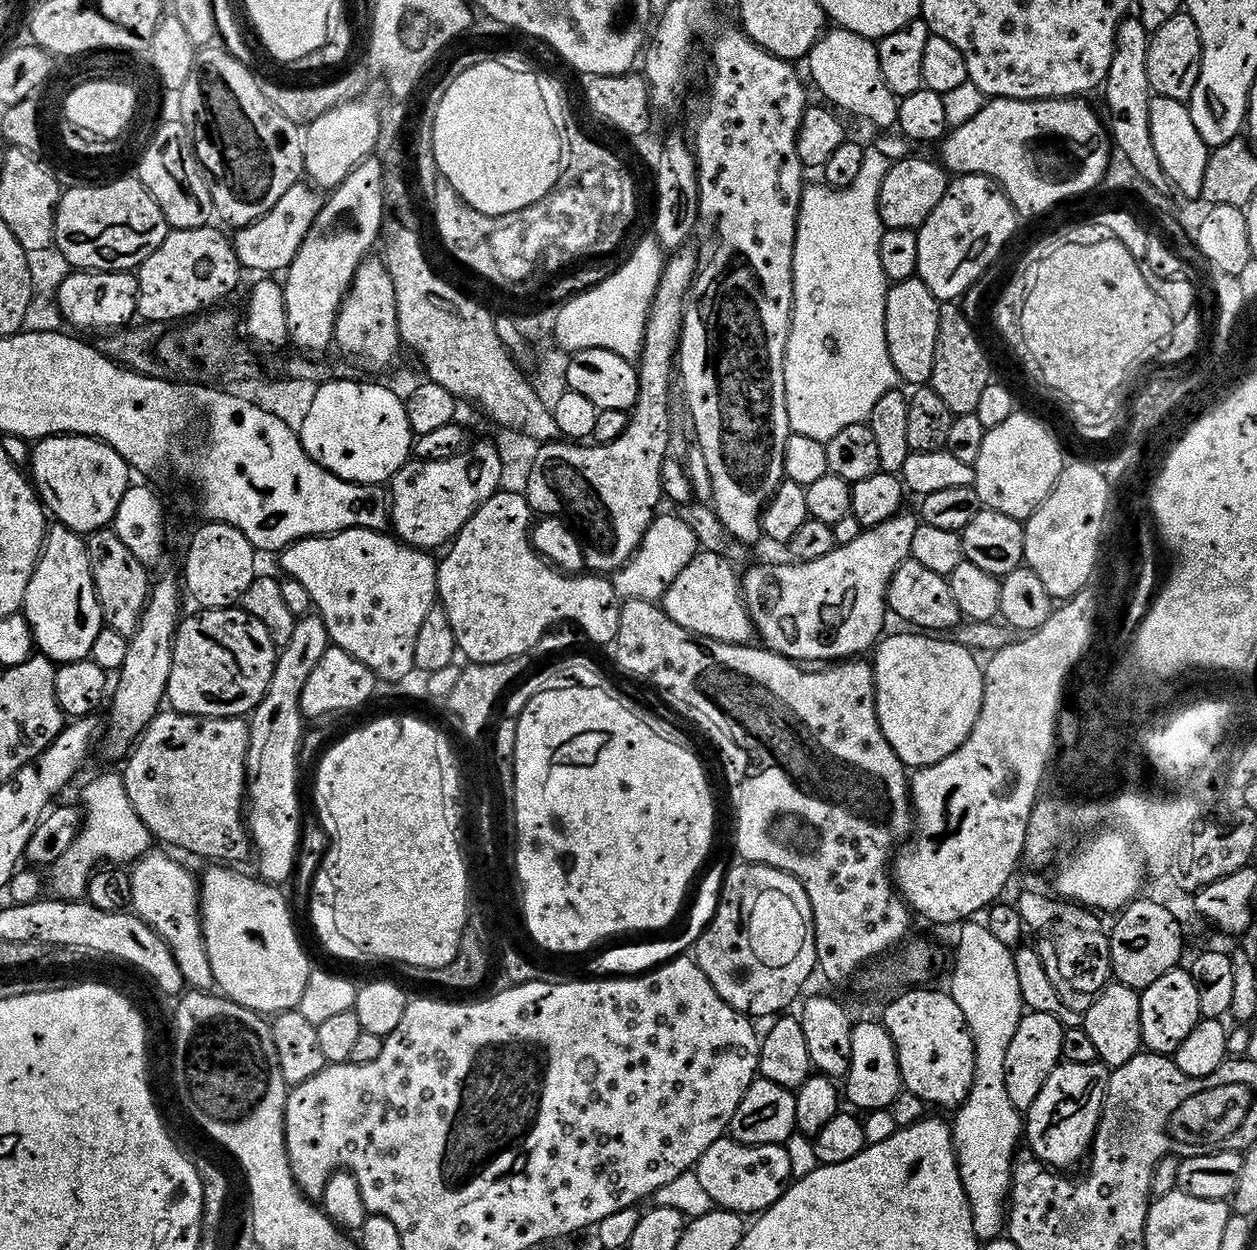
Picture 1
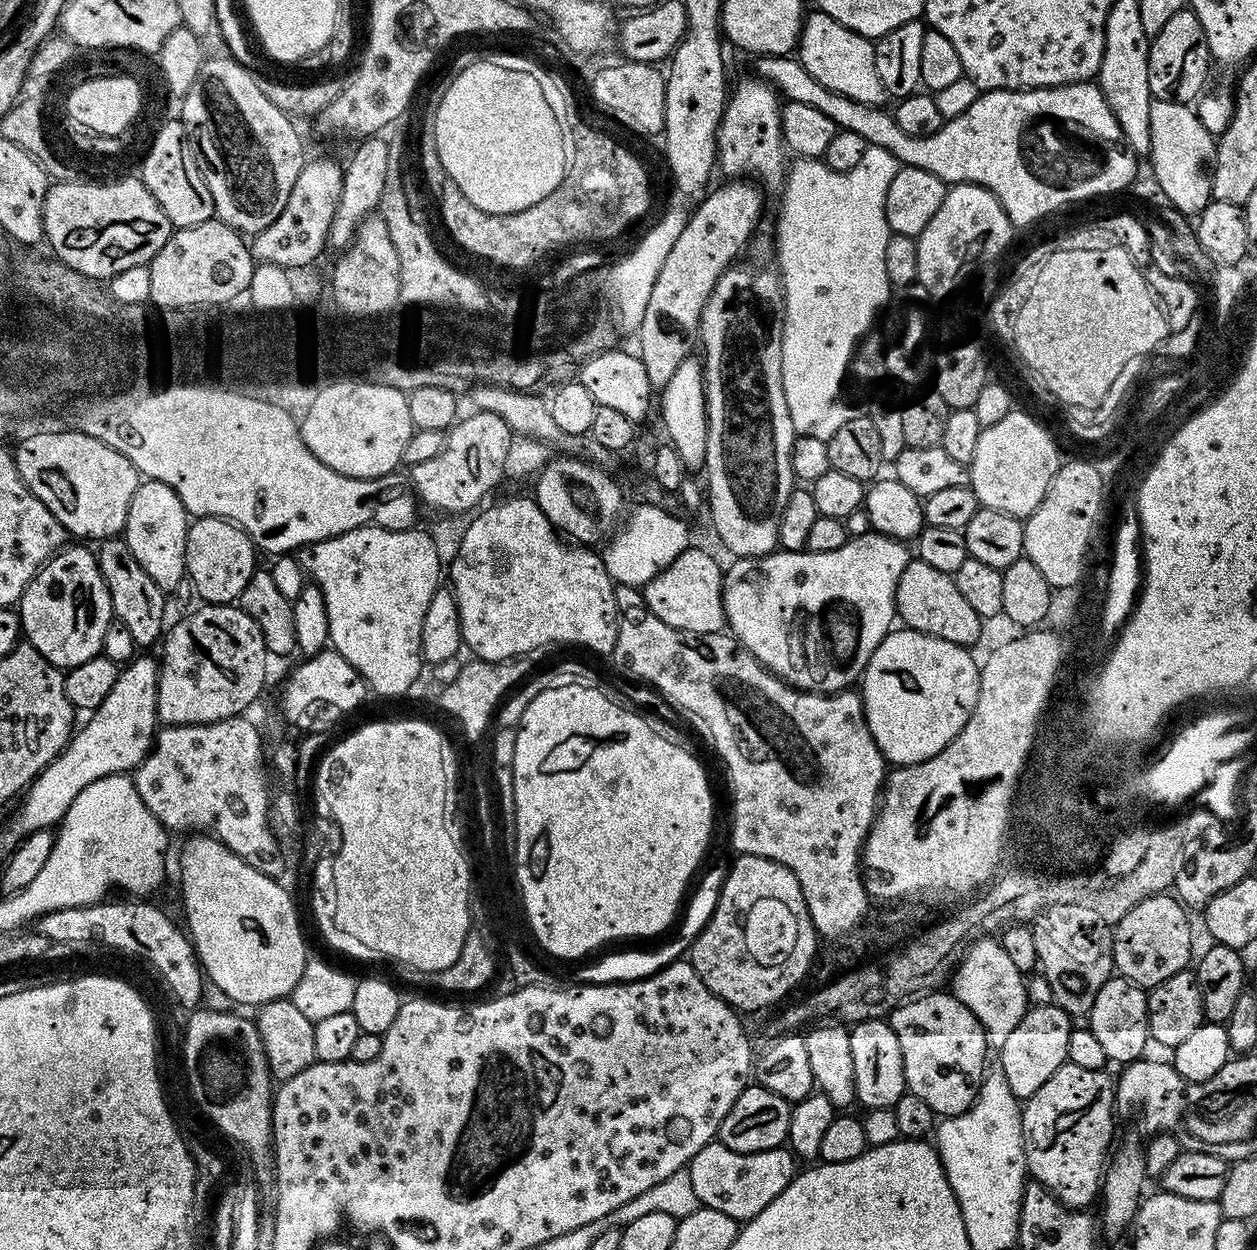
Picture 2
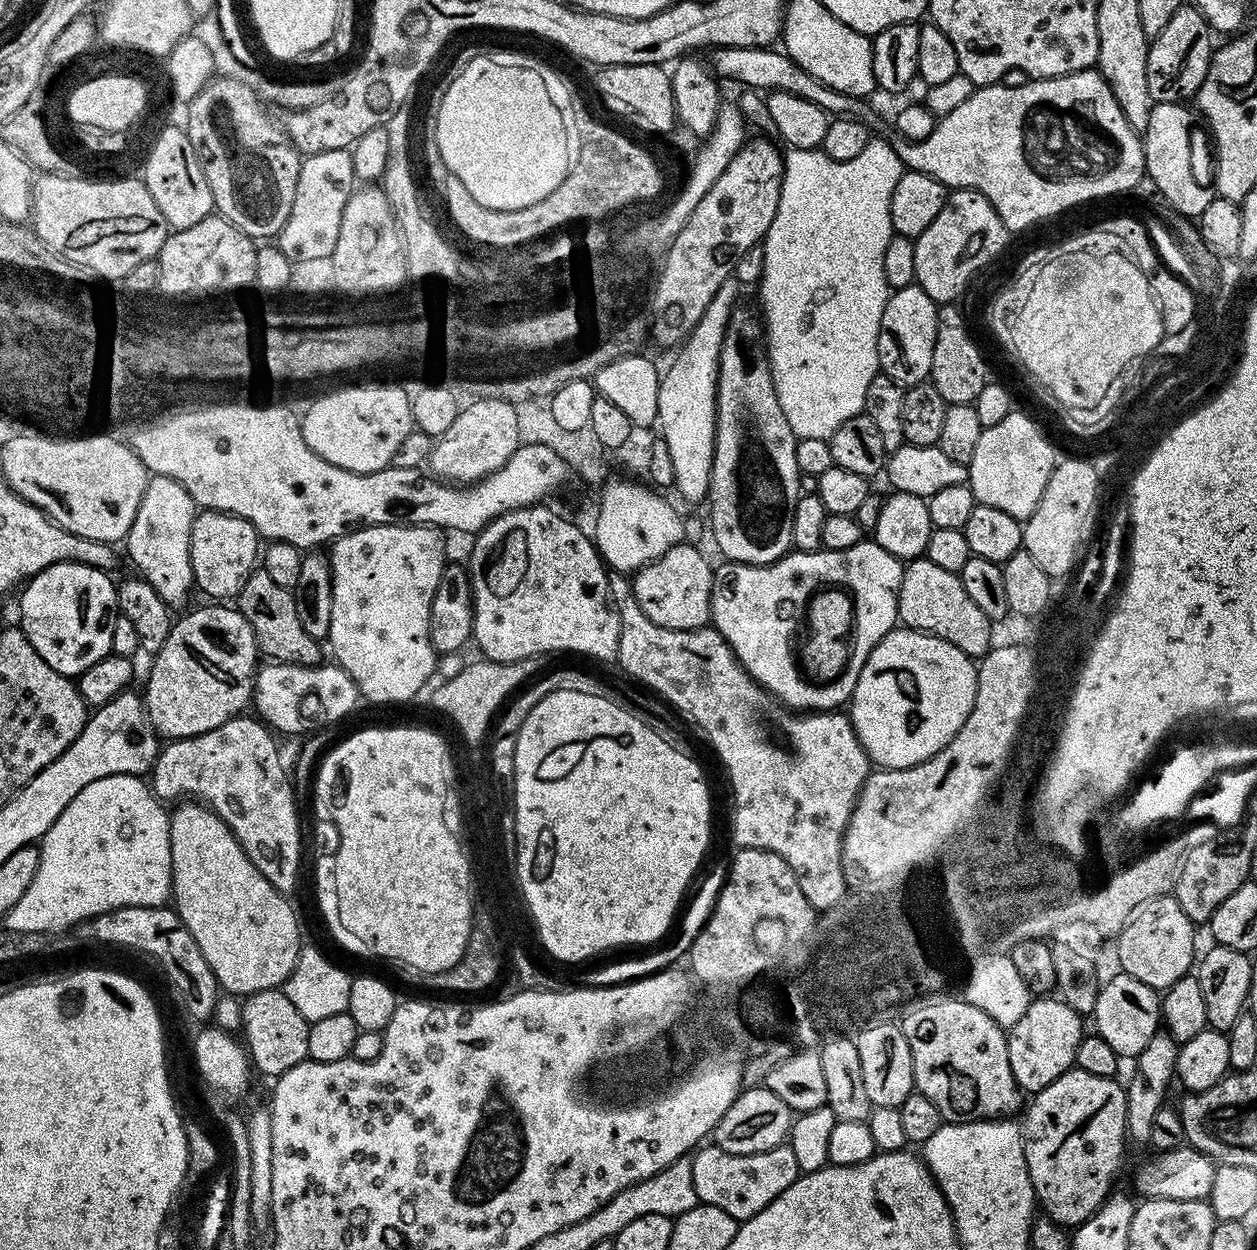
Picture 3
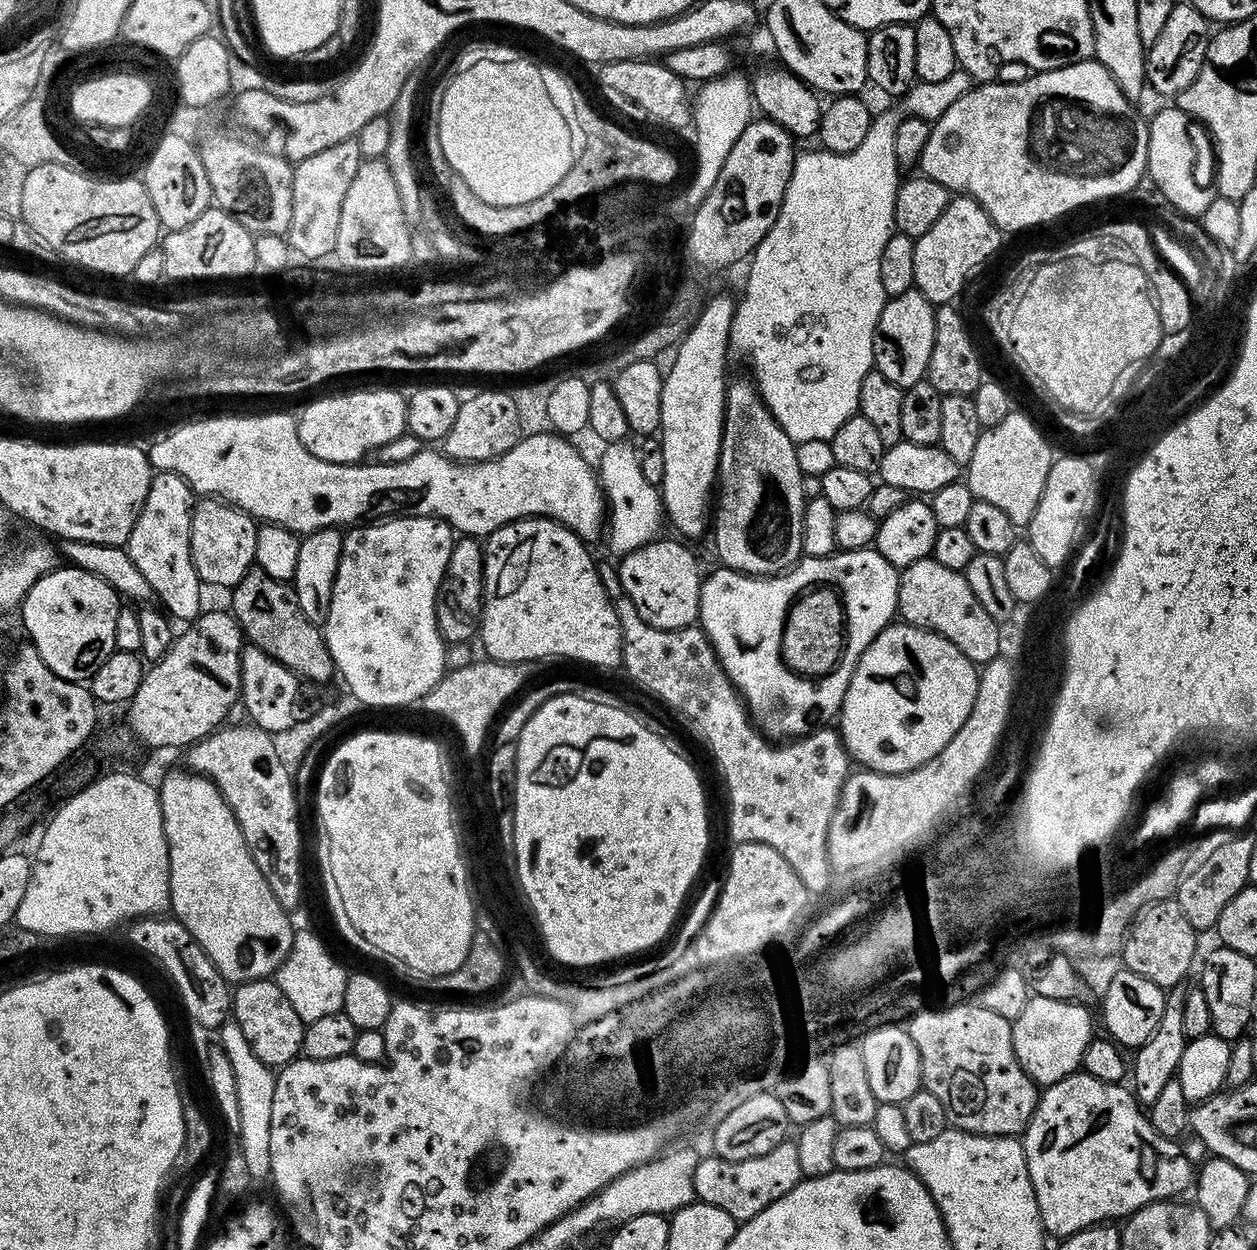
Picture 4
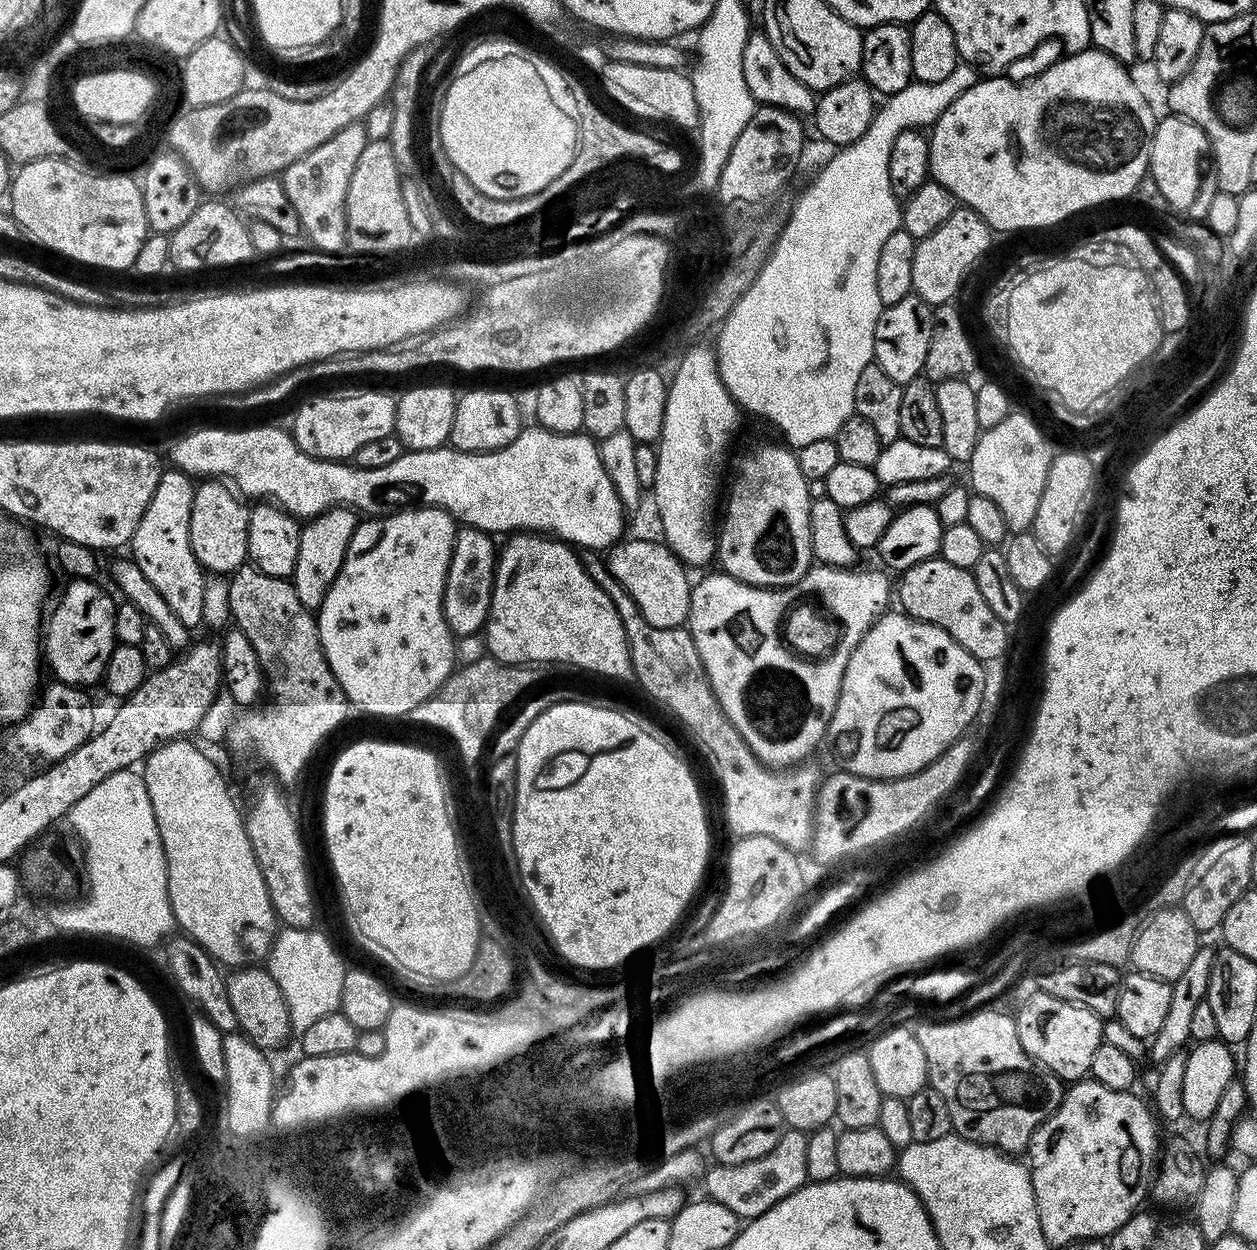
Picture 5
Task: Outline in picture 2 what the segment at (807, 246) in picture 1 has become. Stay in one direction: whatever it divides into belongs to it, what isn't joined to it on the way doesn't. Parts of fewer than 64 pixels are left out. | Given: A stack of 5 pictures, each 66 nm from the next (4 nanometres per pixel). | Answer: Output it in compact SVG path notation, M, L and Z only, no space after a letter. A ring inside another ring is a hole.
M869 146L866 150L866 154L862 154L862 159L859 160L858 166L854 166L854 170L846 170L845 172L836 172L834 169L829 168L820 158L796 158L791 161L790 167L786 172L786 179L782 185L782 193L784 192L784 201L780 204L780 217L776 220L776 264L778 269L778 275L780 277L780 286L782 289L782 327L780 328L780 349L782 350L782 390L786 394L786 406L790 406L790 418L794 422L797 433L801 436L813 436L814 438L822 438L823 440L829 440L834 434L834 430L838 430L838 426L843 426L845 422L850 422L850 418L854 418L861 411L862 400L860 404L860 395L864 391L869 391L868 383L876 376L876 368L878 372L878 365L881 363L882 356L878 351L878 340L872 336L868 336L872 332L872 327L877 327L878 317L881 315L882 309L889 303L890 285L888 283L888 275L886 274L886 242L890 235L888 230L888 223L886 222L886 190L890 190L890 182L894 182L894 174L898 167L898 161L894 153L887 152L885 148L874 148Z

